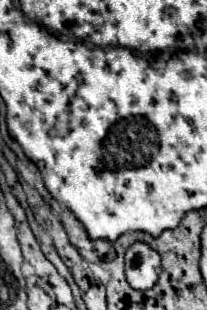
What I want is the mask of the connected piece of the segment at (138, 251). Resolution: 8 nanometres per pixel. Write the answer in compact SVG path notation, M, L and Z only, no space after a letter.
M135 242L125 254L125 276L131 288L153 288L161 274L161 256L147 244Z

